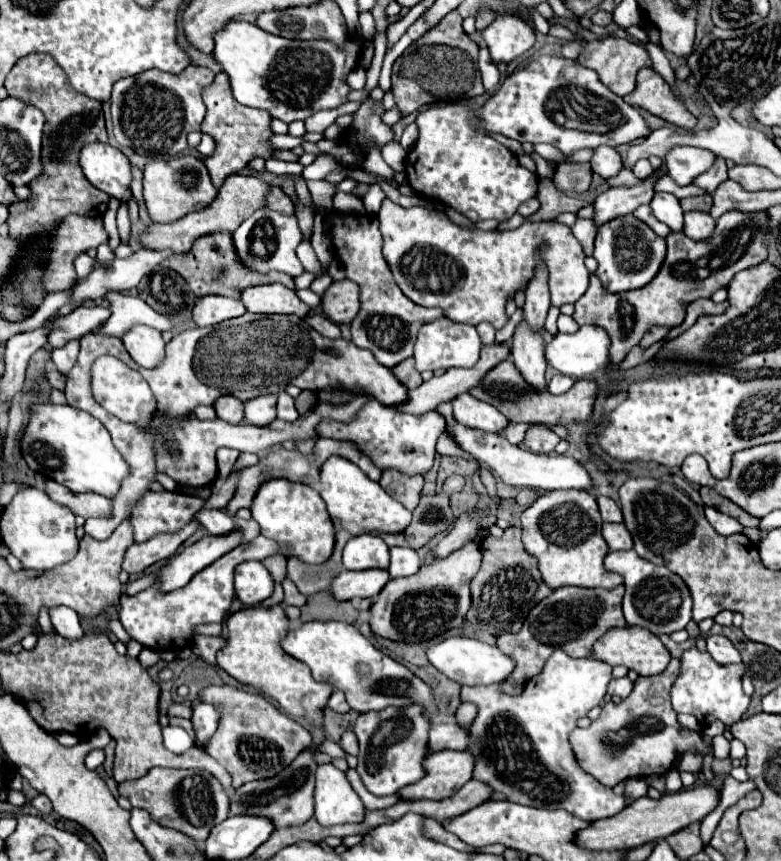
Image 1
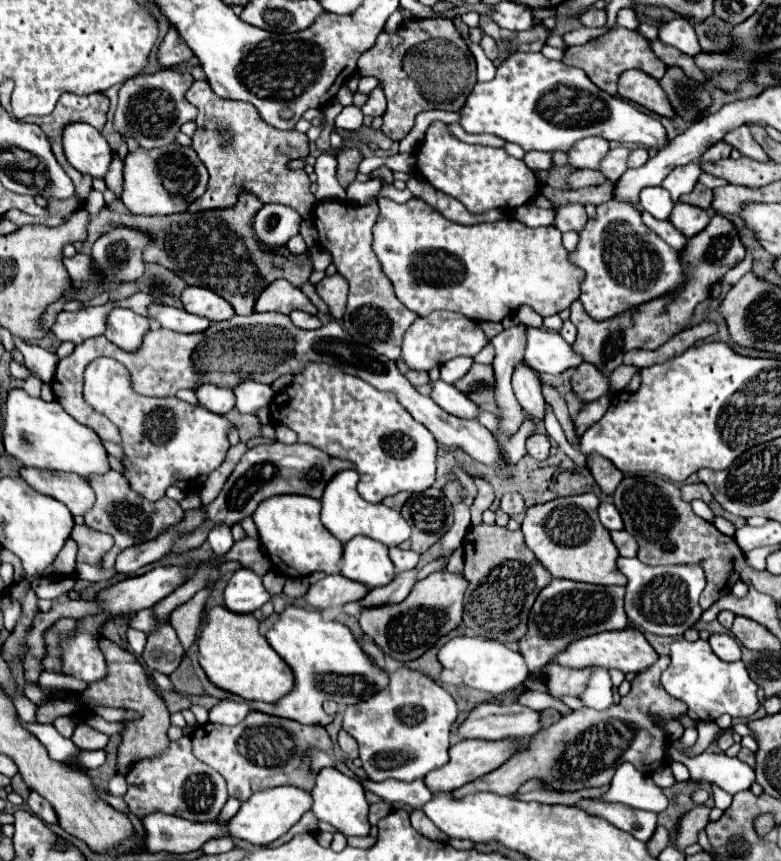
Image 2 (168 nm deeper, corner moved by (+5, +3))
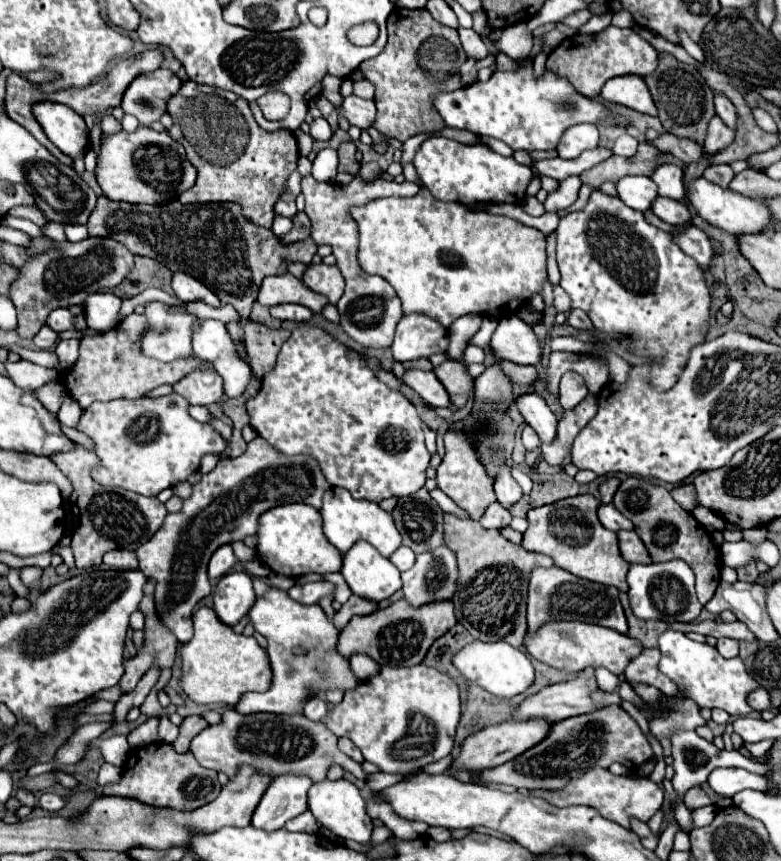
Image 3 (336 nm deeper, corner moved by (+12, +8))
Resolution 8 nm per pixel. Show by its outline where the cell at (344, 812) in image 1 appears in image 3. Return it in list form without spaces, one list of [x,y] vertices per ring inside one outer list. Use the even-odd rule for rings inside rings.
[[[323,779],[319,783],[313,783],[313,787],[307,793],[307,805],[313,817],[327,827],[331,833],[335,833],[341,839],[353,839],[357,843],[367,843],[371,839],[371,817],[365,813],[365,801],[361,797],[361,791],[357,785],[353,785],[347,779],[329,781]]]

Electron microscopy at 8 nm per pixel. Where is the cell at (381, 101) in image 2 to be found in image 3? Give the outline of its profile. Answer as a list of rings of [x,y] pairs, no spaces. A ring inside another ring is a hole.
[[[351,95],[347,99],[343,99],[343,113],[349,119],[351,125],[357,125],[359,129],[367,129],[373,125],[375,121],[375,101],[367,101],[361,99],[357,95]]]

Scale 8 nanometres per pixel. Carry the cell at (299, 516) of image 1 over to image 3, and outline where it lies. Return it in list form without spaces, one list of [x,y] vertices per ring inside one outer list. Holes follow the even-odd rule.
[[[287,503],[261,513],[257,537],[259,537],[259,543],[257,543],[259,561],[265,563],[273,573],[299,577],[307,573],[329,573],[329,571],[341,569],[343,555],[323,535],[321,515],[311,505]]]

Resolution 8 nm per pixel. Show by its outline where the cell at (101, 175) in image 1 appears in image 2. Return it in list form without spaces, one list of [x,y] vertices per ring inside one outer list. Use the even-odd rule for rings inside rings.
[[[72,122],[64,128],[62,146],[68,162],[82,174],[104,178],[112,162],[112,150],[96,128]]]

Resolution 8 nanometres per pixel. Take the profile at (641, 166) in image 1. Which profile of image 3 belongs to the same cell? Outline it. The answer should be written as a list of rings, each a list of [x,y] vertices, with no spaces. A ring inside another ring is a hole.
[[[621,135],[617,141],[615,141],[615,147],[613,147],[613,153],[615,155],[621,155],[621,157],[633,157],[635,151],[637,151],[637,139],[633,139],[631,135]]]

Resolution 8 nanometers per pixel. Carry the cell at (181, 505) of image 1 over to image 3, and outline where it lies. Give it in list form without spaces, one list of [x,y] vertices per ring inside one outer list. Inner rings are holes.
[[[77,445],[73,453],[55,453],[53,461],[73,483],[71,509],[75,515],[75,527],[71,537],[71,551],[75,555],[77,569],[91,569],[101,565],[103,555],[111,549],[137,549],[149,541],[157,529],[161,529],[167,509],[157,497],[143,497],[125,489],[105,489],[91,477],[91,471],[99,467],[99,457],[95,453]]]

